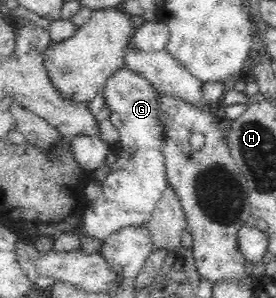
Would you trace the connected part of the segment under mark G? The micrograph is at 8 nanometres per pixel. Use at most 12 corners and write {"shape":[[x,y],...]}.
{"shape":[[125,66],[104,86],[118,159],[83,214],[107,239],[168,185],[162,93]]}

